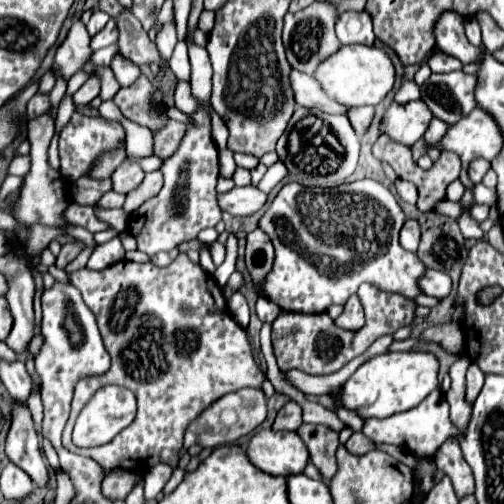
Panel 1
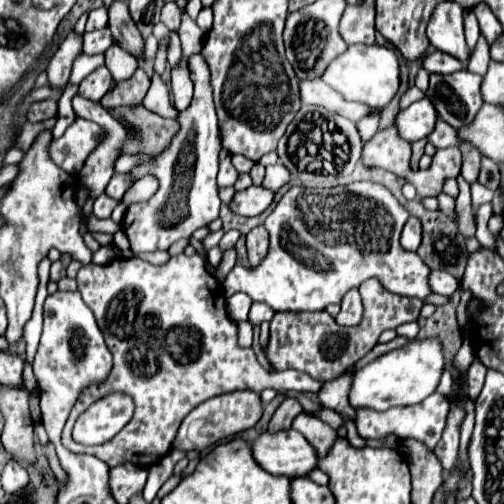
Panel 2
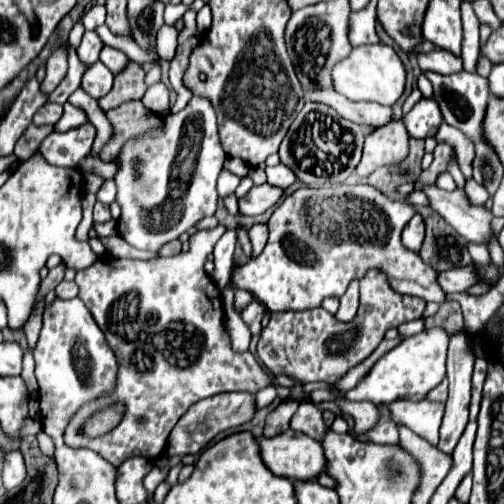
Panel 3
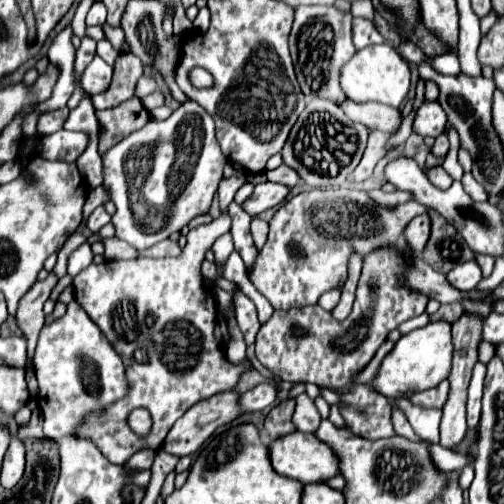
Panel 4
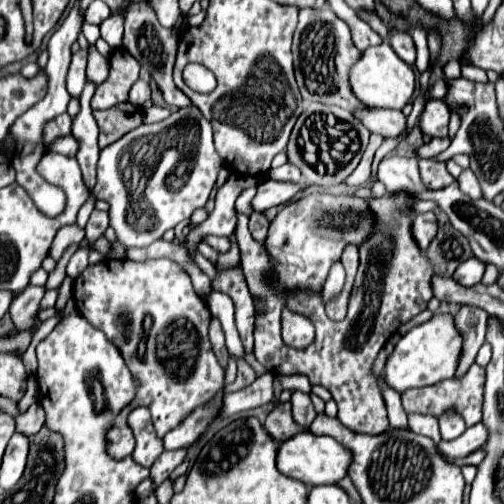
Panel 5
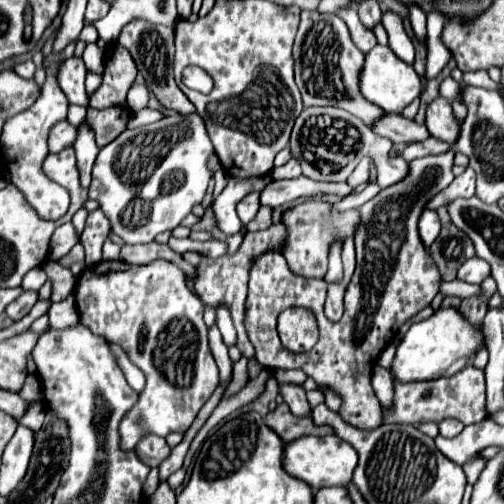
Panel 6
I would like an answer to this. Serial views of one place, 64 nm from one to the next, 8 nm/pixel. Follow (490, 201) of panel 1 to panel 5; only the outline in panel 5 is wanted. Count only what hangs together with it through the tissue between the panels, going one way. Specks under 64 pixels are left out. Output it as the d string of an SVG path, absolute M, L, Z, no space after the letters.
M466 168L460 176L458 176L458 188L460 188L460 192L464 192L466 196L470 196L470 198L480 198L480 186L478 186L478 180L476 180L476 174L470 170L470 168Z

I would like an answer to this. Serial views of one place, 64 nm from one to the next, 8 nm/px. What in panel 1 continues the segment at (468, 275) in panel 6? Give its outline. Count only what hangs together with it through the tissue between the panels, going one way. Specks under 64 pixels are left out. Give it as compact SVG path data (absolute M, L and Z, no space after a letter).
M426 270L424 280L420 280L420 288L424 288L424 294L428 294L428 296L446 298L452 290L452 278L446 272Z

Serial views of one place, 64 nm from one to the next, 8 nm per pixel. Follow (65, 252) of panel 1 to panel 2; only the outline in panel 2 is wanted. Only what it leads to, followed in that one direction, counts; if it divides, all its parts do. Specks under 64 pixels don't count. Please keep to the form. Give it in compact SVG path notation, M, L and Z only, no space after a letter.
M62 256L58 262L54 262L52 268L50 268L50 282L58 282L60 278L64 278L64 276L66 276L66 266L68 266L70 262L72 262L72 260L68 260L66 256Z

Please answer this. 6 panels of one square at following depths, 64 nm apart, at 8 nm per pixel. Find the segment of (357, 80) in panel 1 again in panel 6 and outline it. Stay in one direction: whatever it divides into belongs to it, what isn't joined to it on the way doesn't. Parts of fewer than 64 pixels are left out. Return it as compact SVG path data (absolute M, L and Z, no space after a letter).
M376 46L372 52L366 54L366 62L360 74L360 90L368 100L372 100L376 106L384 108L386 112L400 114L406 106L410 106L416 98L422 94L422 78L414 72L414 68L406 62L402 62L388 46Z

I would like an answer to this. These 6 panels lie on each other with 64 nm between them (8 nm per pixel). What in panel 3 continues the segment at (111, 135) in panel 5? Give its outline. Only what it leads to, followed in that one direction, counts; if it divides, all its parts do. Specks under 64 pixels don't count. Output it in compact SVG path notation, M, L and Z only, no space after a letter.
M128 100L120 104L118 108L108 110L106 118L110 120L114 132L112 132L112 138L106 142L106 146L100 152L100 158L104 162L110 162L112 158L116 158L116 154L120 152L126 140L162 124L162 118L150 112L148 108L144 108L140 100Z

